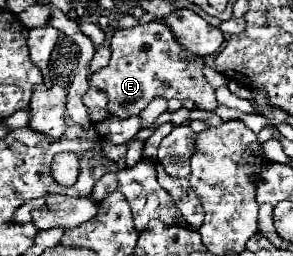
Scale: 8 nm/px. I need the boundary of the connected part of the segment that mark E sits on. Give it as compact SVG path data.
M145 23L131 29L121 29L111 37L111 61L107 67L91 75L91 85L105 91L109 99L109 113L121 119L139 115L151 99L191 99L199 109L213 111L219 103L215 89L205 81L203 57L187 57L183 47L175 41L171 29L163 23Z

